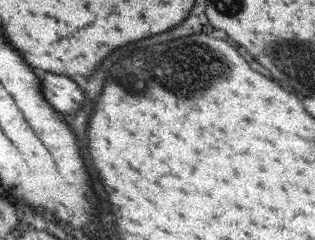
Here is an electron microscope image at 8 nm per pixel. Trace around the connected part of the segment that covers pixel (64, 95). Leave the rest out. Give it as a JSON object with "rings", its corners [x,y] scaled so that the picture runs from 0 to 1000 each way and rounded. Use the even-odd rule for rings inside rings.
{"rings":[[[143,304],[130,313],[130,363],[149,421],[194,471],[244,471],[270,438],[270,388],[213,321]]]}

